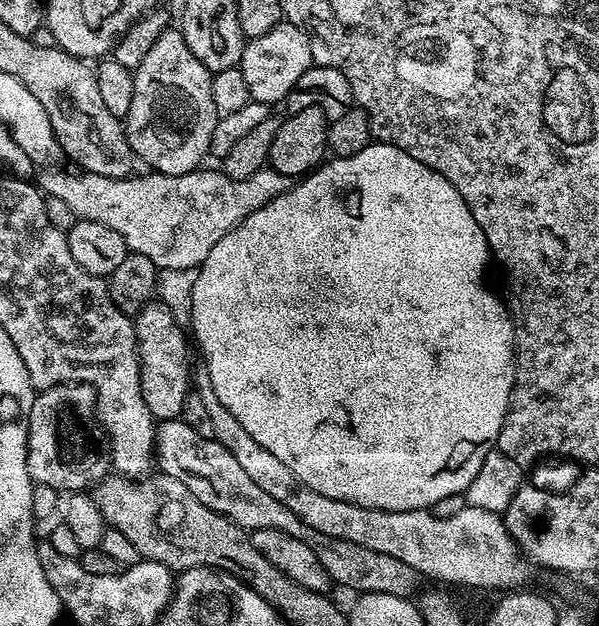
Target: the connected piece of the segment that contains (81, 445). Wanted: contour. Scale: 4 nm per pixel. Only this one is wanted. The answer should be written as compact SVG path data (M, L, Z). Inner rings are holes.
M58 383L47 391L35 394L32 413L28 417L26 468L37 486L51 487L59 493L82 493L91 485L101 483L111 467L112 459L108 454L107 440L104 438L104 427L98 422L96 396L90 384Z

